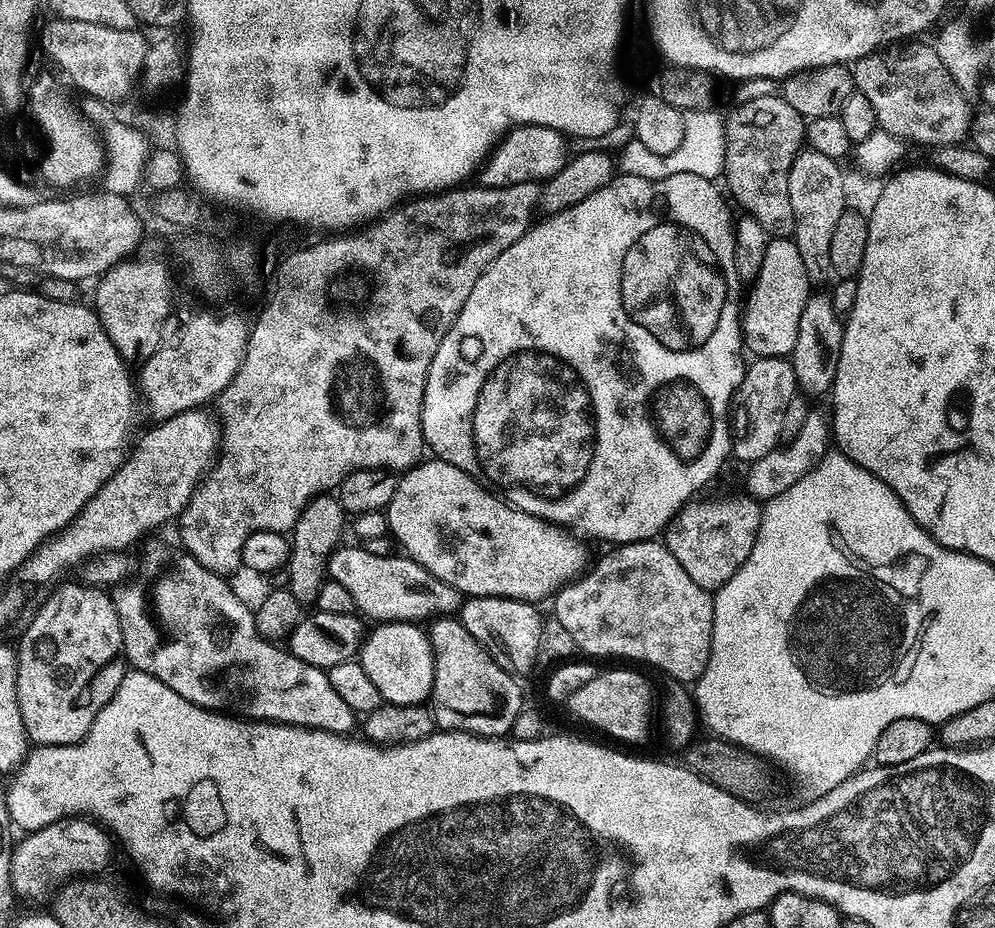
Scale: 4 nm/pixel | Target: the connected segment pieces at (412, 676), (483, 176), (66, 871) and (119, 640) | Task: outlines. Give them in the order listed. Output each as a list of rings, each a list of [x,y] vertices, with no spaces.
[[[387,621],[373,628],[361,644],[358,659],[381,699],[394,705],[425,703],[432,695],[434,676],[433,648],[427,631],[411,621]]]
[[[523,124],[504,135],[504,139],[496,145],[494,151],[484,161],[479,169],[479,183],[486,188],[505,188],[511,184],[530,182],[535,184],[549,180],[562,166],[566,166],[570,159],[568,152],[569,141],[563,132],[554,130],[550,126],[537,124]]]
[[[91,818],[59,820],[37,832],[27,833],[24,841],[12,850],[10,878],[12,891],[17,897],[40,896],[51,880],[63,881],[65,877],[91,877],[104,874],[118,852],[118,844],[111,832]]]
[[[60,582],[55,585],[40,601],[40,607],[36,609],[34,615],[27,621],[23,629],[24,637],[20,640],[20,648],[15,649],[16,669],[18,670],[18,710],[22,710],[22,726],[26,730],[29,741],[33,745],[49,744],[50,746],[62,746],[63,744],[77,744],[88,735],[90,726],[94,718],[114,698],[118,686],[122,682],[126,671],[126,657],[124,655],[124,639],[122,638],[122,626],[120,625],[120,616],[116,612],[116,602],[111,595],[108,596],[103,587],[93,586],[83,582],[77,584],[64,584]]]

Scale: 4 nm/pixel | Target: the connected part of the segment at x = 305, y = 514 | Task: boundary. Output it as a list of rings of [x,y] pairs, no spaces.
[[[335,495],[316,496],[302,510],[298,522],[292,527],[290,543],[292,549],[288,555],[286,569],[290,574],[288,591],[294,594],[301,606],[315,605],[318,590],[324,584],[328,571],[328,560],[341,543],[340,535],[346,532],[346,513]]]

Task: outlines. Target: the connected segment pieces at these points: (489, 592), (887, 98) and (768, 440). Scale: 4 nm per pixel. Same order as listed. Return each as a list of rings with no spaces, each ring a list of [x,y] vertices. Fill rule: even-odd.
[[[428,458],[417,464],[415,468],[407,469],[407,471],[397,479],[394,498],[388,504],[386,515],[391,539],[395,541],[399,547],[401,544],[401,546],[404,547],[401,549],[403,549],[407,555],[411,556],[413,560],[418,561],[427,572],[434,574],[434,578],[438,578],[442,582],[454,586],[454,590],[458,590],[465,597],[505,596],[511,600],[541,602],[540,600],[546,599],[548,595],[549,599],[553,594],[559,592],[564,585],[572,583],[590,564],[590,559],[588,560],[588,548],[583,544],[585,541],[581,539],[575,531],[558,524],[552,524],[549,520],[543,520],[534,514],[526,514],[522,510],[518,510],[513,504],[508,503],[507,500],[497,495],[493,489],[481,484],[479,480],[475,480],[470,474],[458,470],[458,466],[450,466],[444,460]]]
[[[916,42],[885,46],[855,61],[851,65],[855,91],[866,94],[874,105],[879,131],[888,132],[901,142],[913,140],[931,146],[965,143],[974,115],[974,108],[968,105],[969,97],[947,72],[931,43],[912,43]]]
[[[761,356],[745,367],[744,377],[732,398],[730,409],[730,431],[733,457],[750,465],[756,459],[770,454],[778,447],[782,432],[782,414],[792,397],[797,395],[796,379],[791,359],[782,356]],[[753,363],[753,364],[752,364]]]

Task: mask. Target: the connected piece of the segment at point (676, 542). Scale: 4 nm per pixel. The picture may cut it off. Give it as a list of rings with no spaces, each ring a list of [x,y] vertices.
[[[747,494],[731,500],[716,496],[713,500],[693,498],[677,512],[662,533],[662,543],[678,558],[678,563],[698,586],[709,590],[721,588],[739,570],[742,562],[750,558],[756,535],[760,529],[761,505]]]

